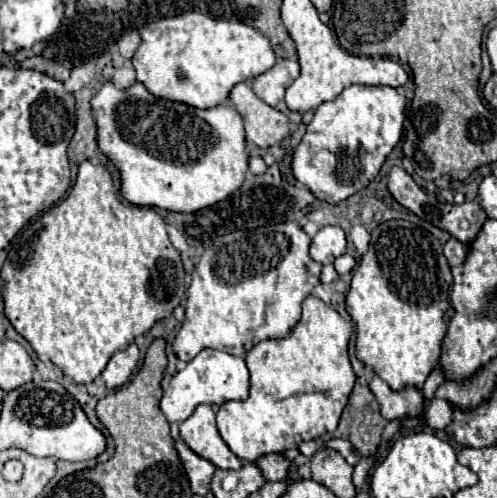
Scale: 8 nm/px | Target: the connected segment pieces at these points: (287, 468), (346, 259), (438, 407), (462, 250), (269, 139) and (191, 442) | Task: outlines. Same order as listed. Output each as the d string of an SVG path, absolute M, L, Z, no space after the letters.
M268 454L268 456L262 456L258 462L258 468L264 472L264 478L266 480L272 480L272 482L294 482L296 480L296 472L292 470L292 460L288 460L284 454Z
M344 254L342 258L338 258L338 260L334 262L334 268L336 268L336 272L338 272L340 276L344 276L344 274L348 274L348 272L354 268L354 258L352 258L350 254Z
M432 400L428 414L426 414L426 424L432 430L444 430L452 424L452 404L448 404L446 400Z
M450 238L450 240L444 244L444 256L448 258L448 264L450 264L450 266L462 264L464 258L466 258L466 250L468 250L468 248L466 248L462 242L454 240L454 238Z
M238 84L230 92L230 100L244 118L246 140L268 150L290 136L290 118L262 102L248 84Z
M200 404L194 414L180 422L180 438L202 458L210 460L216 468L228 468L238 470L242 466L242 460L232 454L232 450L222 440L214 412L208 404Z

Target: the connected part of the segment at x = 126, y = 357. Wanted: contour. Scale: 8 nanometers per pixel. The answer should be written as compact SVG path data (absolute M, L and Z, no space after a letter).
M130 344L124 352L116 352L110 358L108 366L104 368L104 372L100 376L106 384L106 388L120 388L130 380L136 366L138 366L138 346Z

